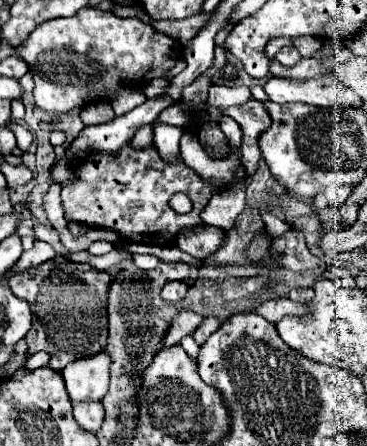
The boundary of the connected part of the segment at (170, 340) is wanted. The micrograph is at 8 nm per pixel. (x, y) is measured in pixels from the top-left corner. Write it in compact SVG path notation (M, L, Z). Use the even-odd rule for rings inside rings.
M192 310L178 312L174 322L168 326L166 334L162 336L162 350L178 344L184 336L194 334L194 330L200 326L200 322L202 322L202 316L198 312L192 312Z

